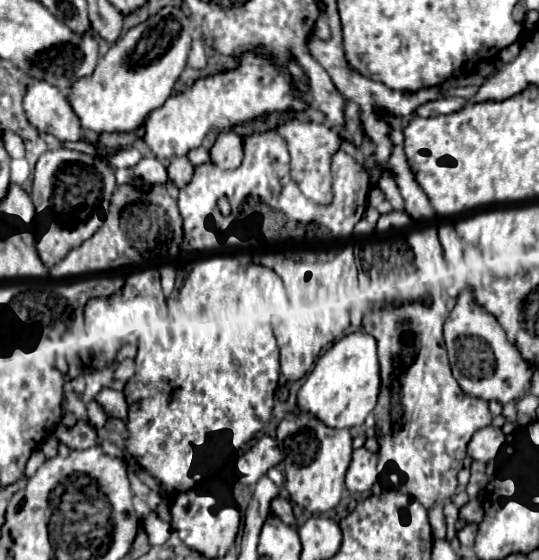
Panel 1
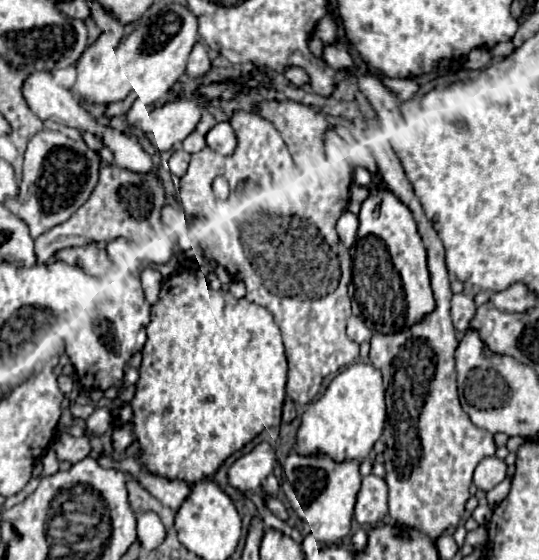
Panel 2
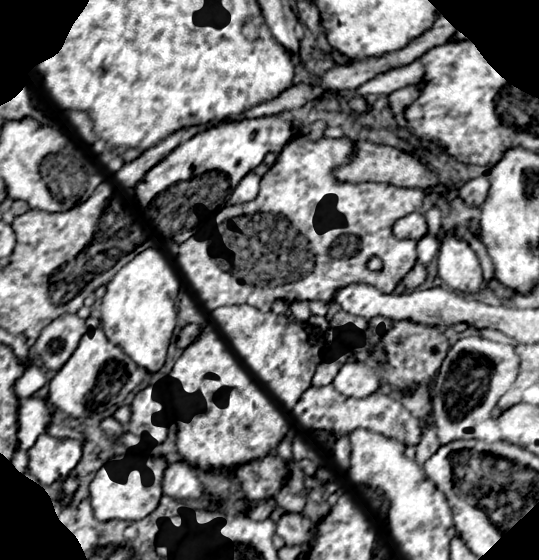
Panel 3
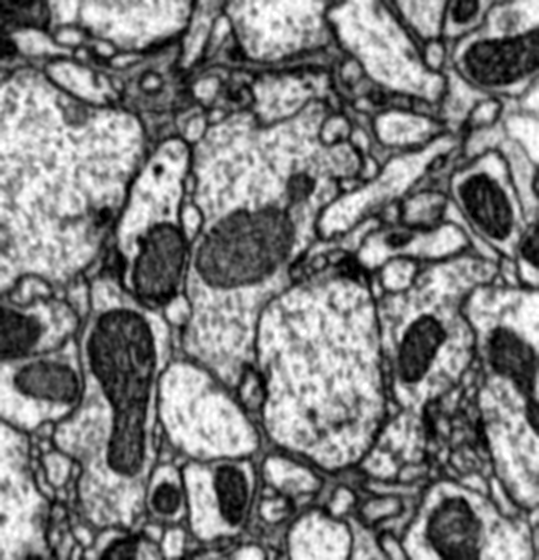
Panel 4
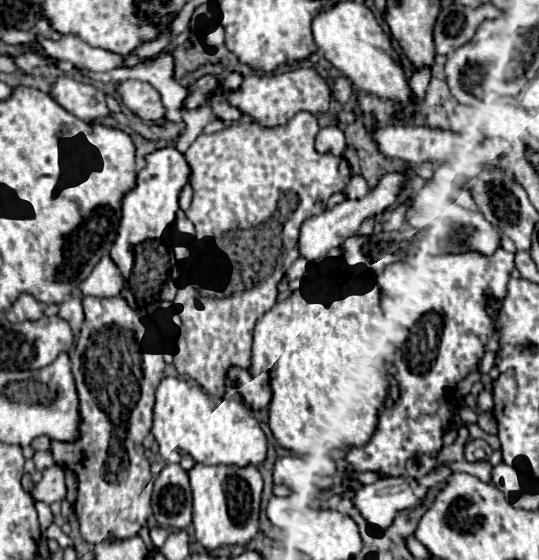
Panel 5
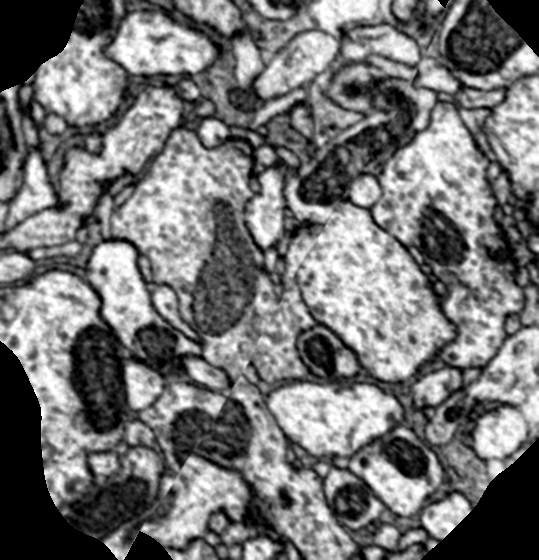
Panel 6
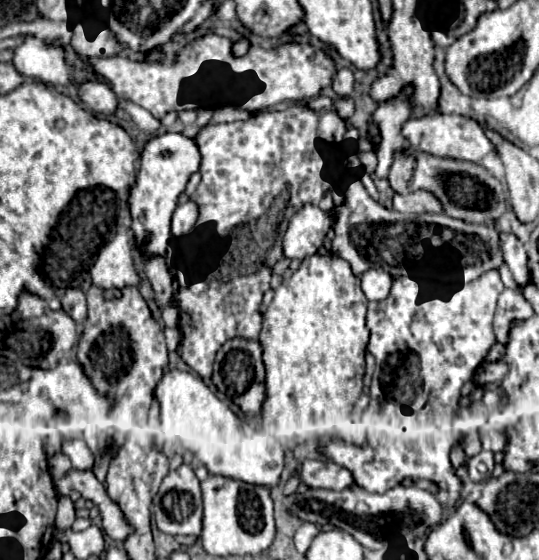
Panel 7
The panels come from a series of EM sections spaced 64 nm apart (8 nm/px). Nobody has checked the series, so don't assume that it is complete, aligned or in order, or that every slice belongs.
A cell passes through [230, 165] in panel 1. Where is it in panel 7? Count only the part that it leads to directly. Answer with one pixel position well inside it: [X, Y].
[332, 128]

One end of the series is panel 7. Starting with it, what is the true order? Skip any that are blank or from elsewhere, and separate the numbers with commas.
7, 6, 5, 4, 3, 2, 1

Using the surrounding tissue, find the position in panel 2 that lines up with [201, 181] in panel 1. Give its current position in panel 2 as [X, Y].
[199, 167]

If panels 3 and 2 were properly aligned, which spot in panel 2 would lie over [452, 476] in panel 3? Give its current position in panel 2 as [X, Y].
[0, 252]

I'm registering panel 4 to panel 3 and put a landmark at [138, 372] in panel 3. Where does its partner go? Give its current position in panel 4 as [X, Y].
[242, 455]

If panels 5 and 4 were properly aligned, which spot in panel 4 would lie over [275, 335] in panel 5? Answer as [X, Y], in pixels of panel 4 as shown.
[284, 322]

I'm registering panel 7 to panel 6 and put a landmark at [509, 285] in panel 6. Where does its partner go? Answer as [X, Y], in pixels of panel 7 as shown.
[439, 449]

